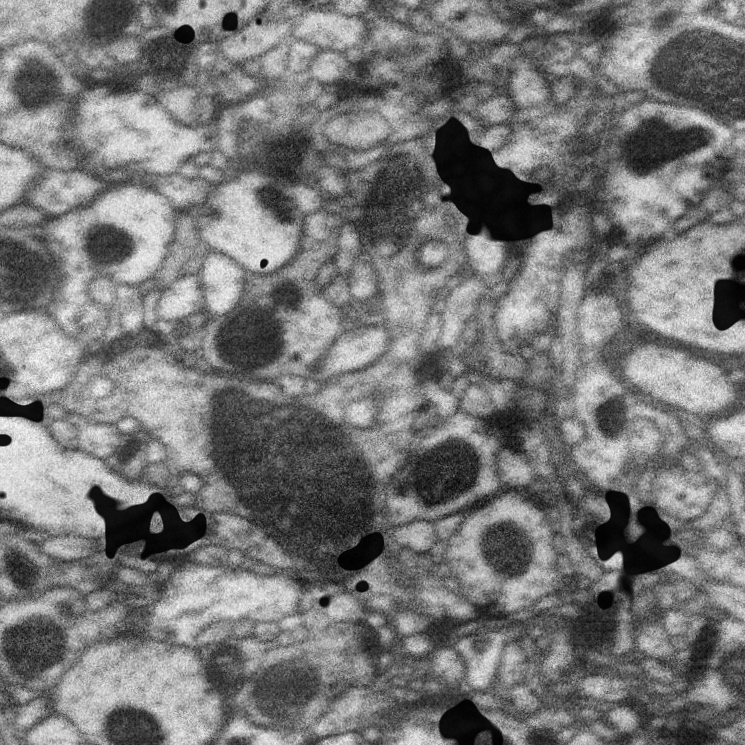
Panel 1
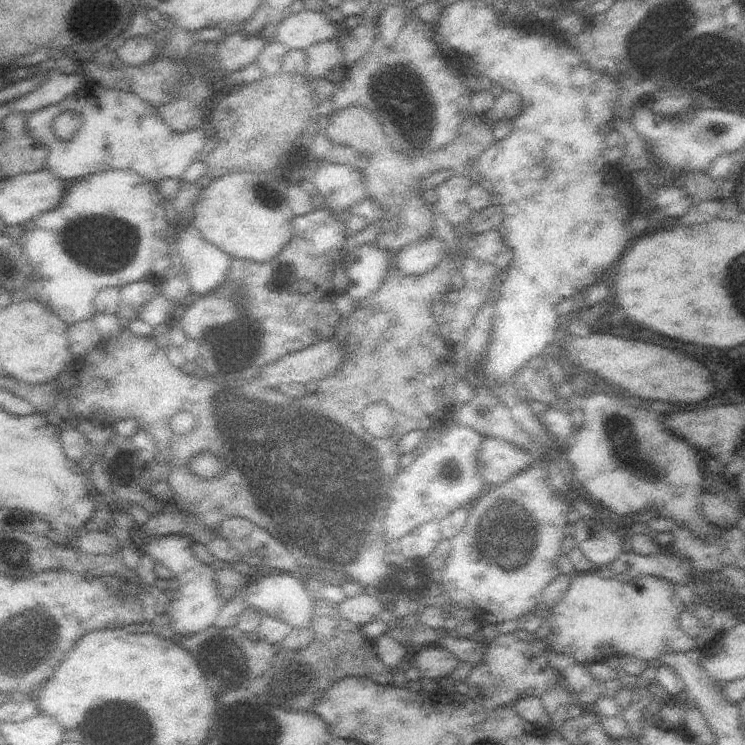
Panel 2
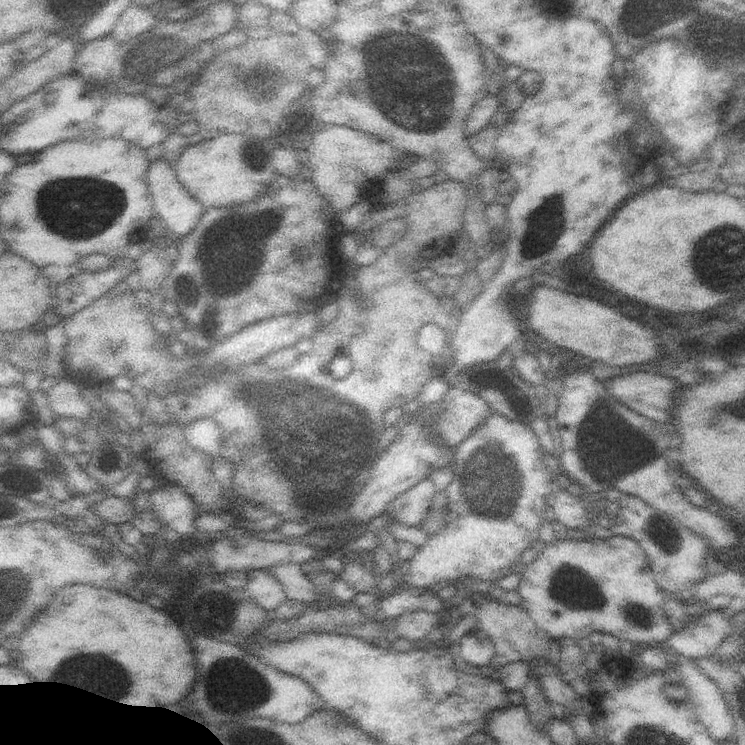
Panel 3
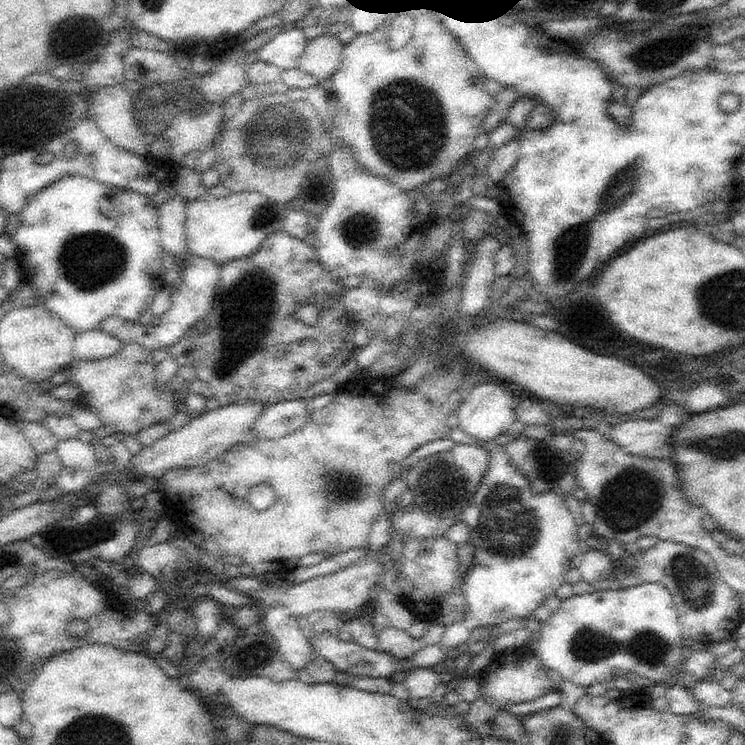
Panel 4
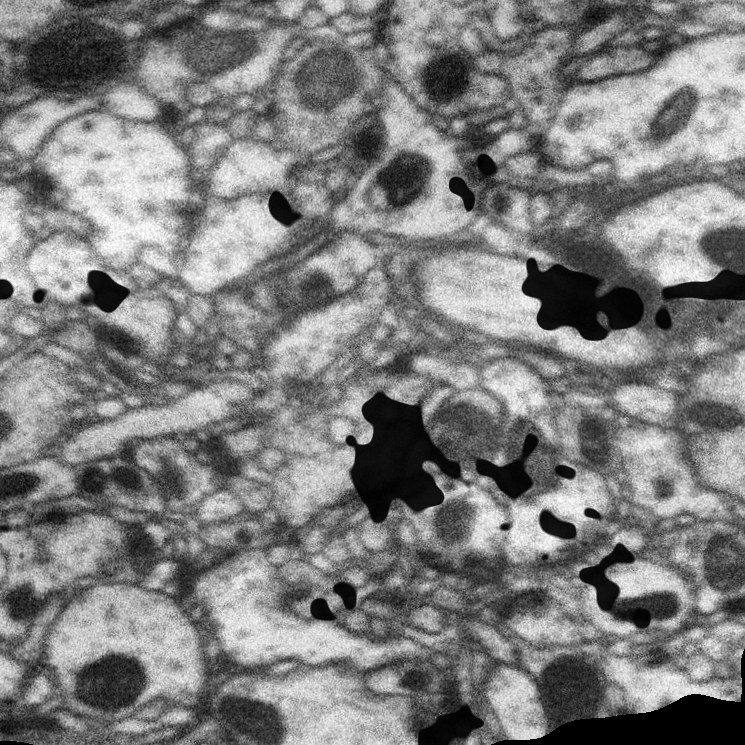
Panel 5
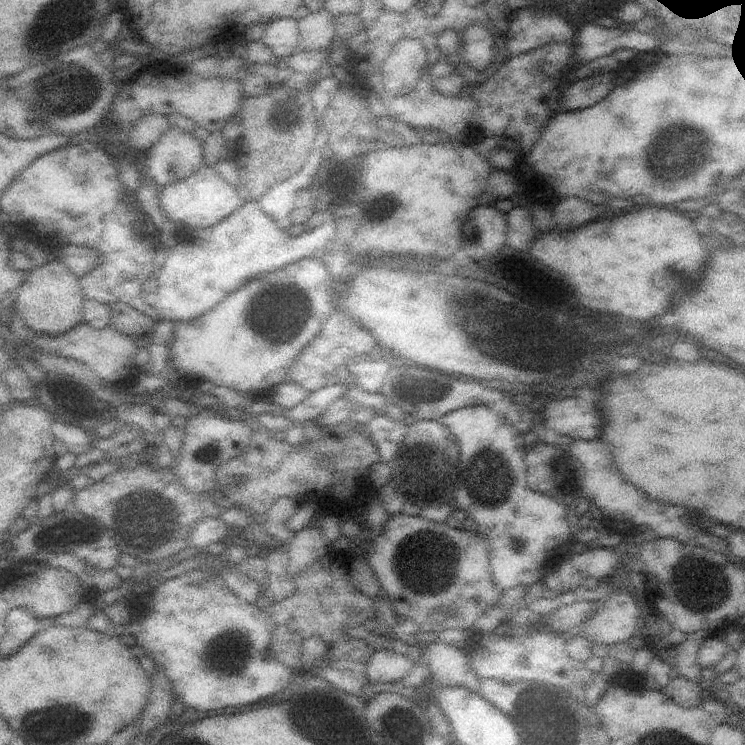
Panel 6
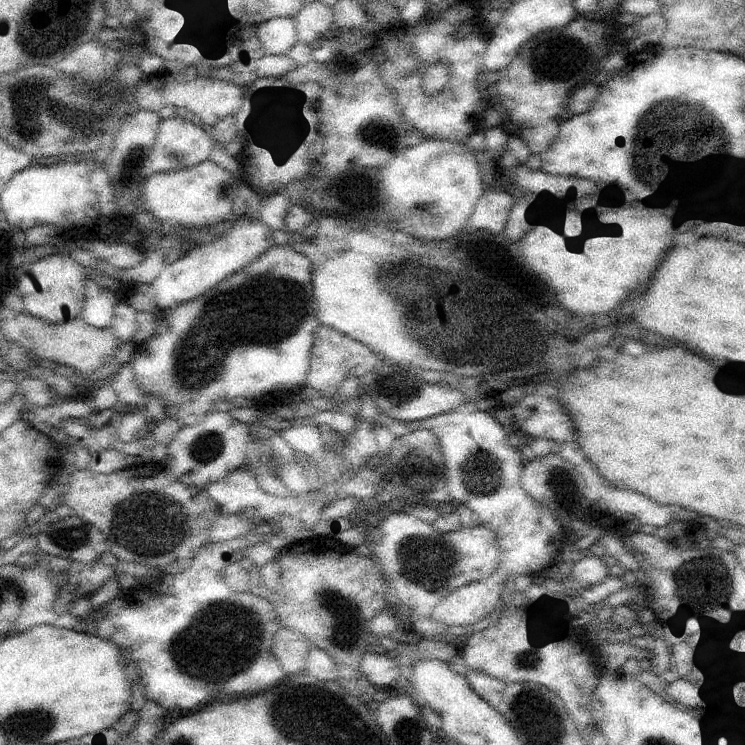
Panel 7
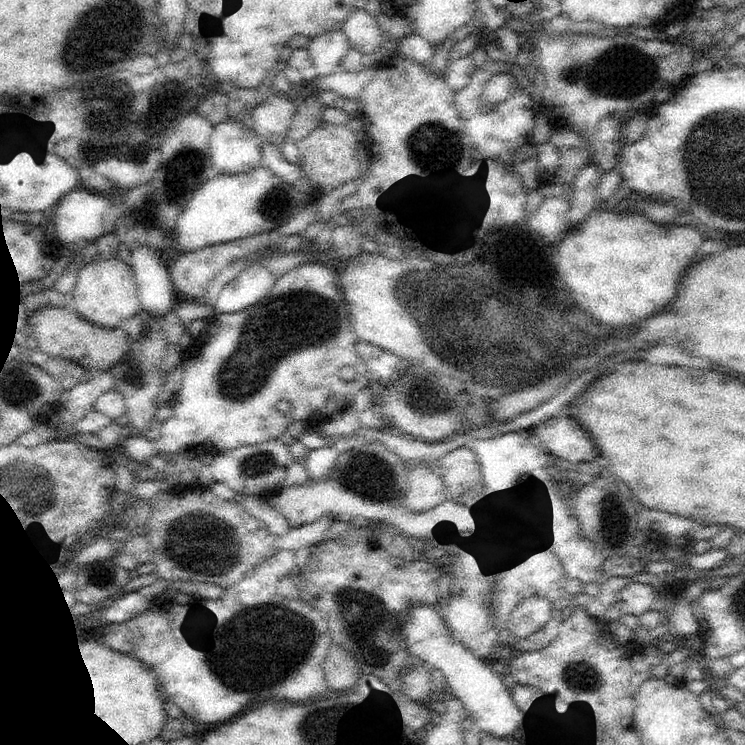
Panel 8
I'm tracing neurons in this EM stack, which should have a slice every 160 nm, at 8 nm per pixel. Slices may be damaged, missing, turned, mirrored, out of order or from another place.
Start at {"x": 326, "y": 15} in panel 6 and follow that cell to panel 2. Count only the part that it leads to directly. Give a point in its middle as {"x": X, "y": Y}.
{"x": 323, "y": 57}

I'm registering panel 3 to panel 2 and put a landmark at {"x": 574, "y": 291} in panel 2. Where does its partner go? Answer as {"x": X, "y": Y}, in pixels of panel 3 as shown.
{"x": 562, "y": 259}

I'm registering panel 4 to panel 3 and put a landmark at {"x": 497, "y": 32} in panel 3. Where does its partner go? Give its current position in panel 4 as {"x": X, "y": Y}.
{"x": 485, "y": 64}

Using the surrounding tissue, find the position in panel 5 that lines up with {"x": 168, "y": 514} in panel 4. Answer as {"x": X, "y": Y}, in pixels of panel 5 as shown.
{"x": 202, "y": 464}

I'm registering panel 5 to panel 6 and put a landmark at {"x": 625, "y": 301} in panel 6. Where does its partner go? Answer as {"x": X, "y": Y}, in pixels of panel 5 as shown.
{"x": 655, "y": 269}

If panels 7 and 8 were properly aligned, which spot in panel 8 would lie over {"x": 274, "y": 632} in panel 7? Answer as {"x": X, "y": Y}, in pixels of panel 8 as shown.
{"x": 324, "y": 648}

